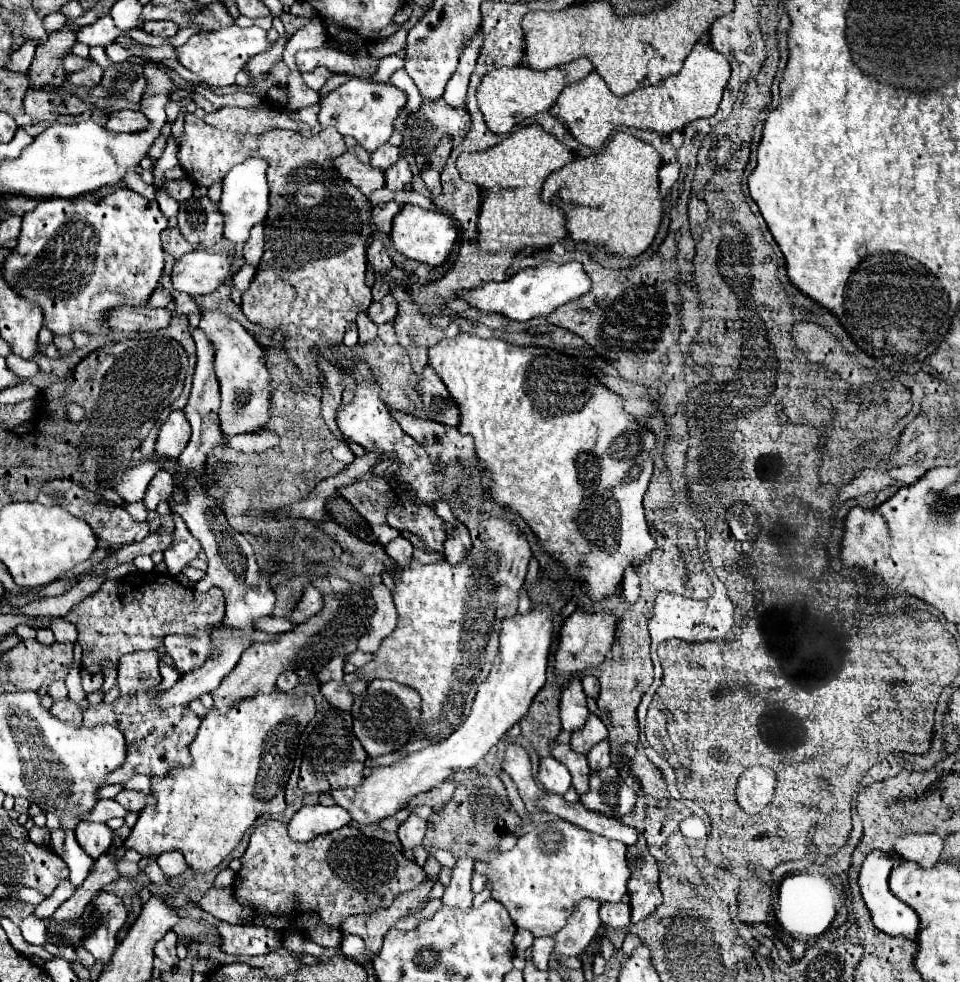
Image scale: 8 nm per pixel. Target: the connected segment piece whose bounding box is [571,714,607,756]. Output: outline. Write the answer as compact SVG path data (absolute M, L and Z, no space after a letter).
M589 714L587 724L585 724L579 732L575 732L575 734L571 736L571 748L573 748L573 752L587 756L589 750L591 750L595 744L599 744L601 740L605 740L605 738L607 738L607 728L605 728L605 724L603 724L595 714Z

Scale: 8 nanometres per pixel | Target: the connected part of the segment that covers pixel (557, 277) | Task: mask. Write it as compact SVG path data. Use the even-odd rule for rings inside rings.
M545 262L543 266L521 270L503 282L487 282L473 290L459 290L457 298L465 300L471 308L481 310L483 314L495 312L517 322L527 322L535 316L547 316L557 306L563 306L587 294L589 288L591 288L591 280L579 262L567 262L567 264Z

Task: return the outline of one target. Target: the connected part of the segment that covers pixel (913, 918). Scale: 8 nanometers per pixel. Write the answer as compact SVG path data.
M871 852L865 862L861 864L861 872L859 872L859 888L861 888L861 896L871 912L873 924L889 934L889 936L909 936L915 938L917 930L919 930L919 916L907 906L903 904L899 898L893 896L893 892L889 890L889 874L891 870L899 864L899 860L895 860L893 856L885 854L885 852Z

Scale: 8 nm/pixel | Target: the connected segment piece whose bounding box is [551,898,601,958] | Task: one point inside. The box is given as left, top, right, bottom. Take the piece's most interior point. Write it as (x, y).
(583, 926)

